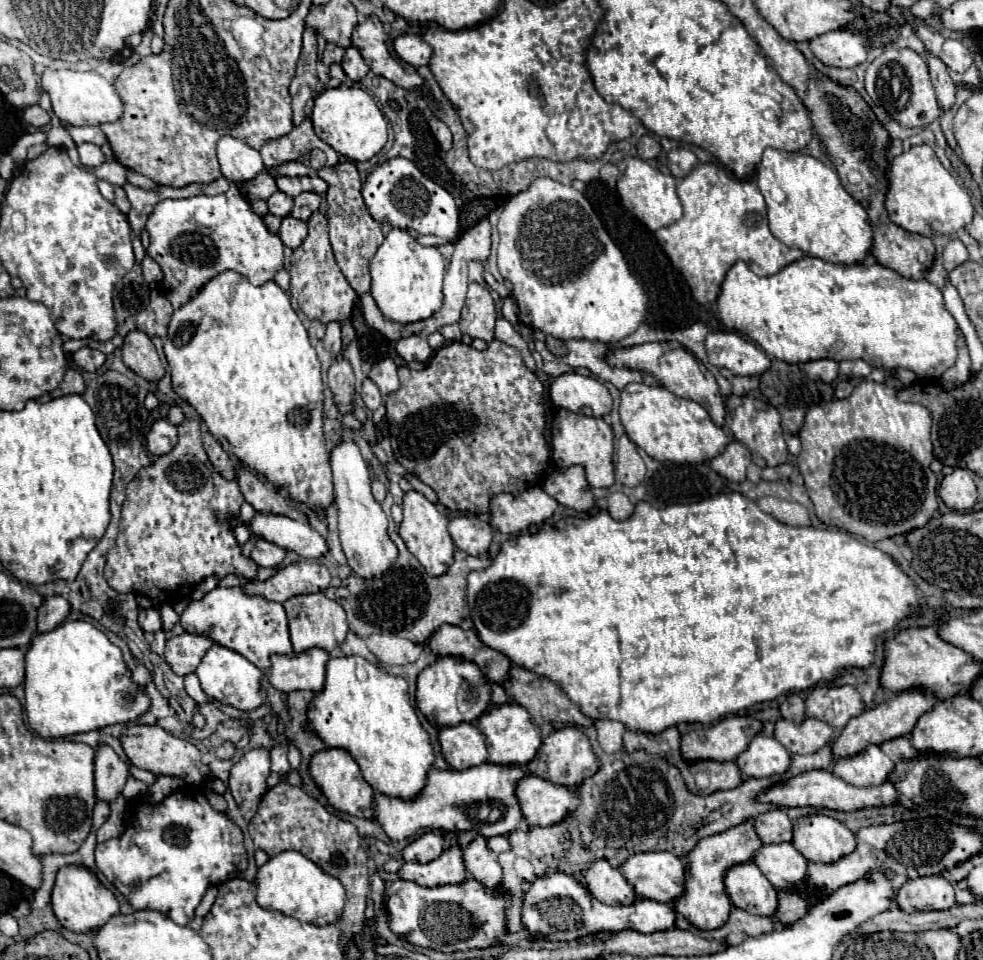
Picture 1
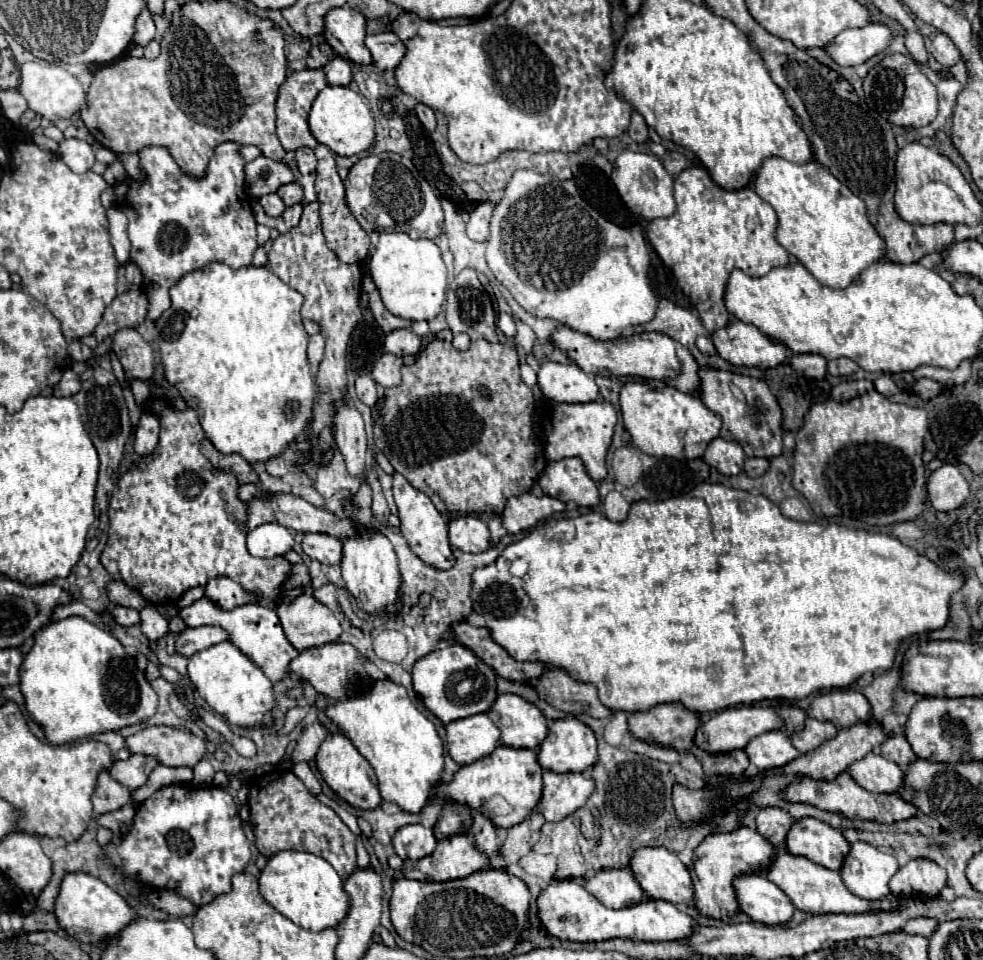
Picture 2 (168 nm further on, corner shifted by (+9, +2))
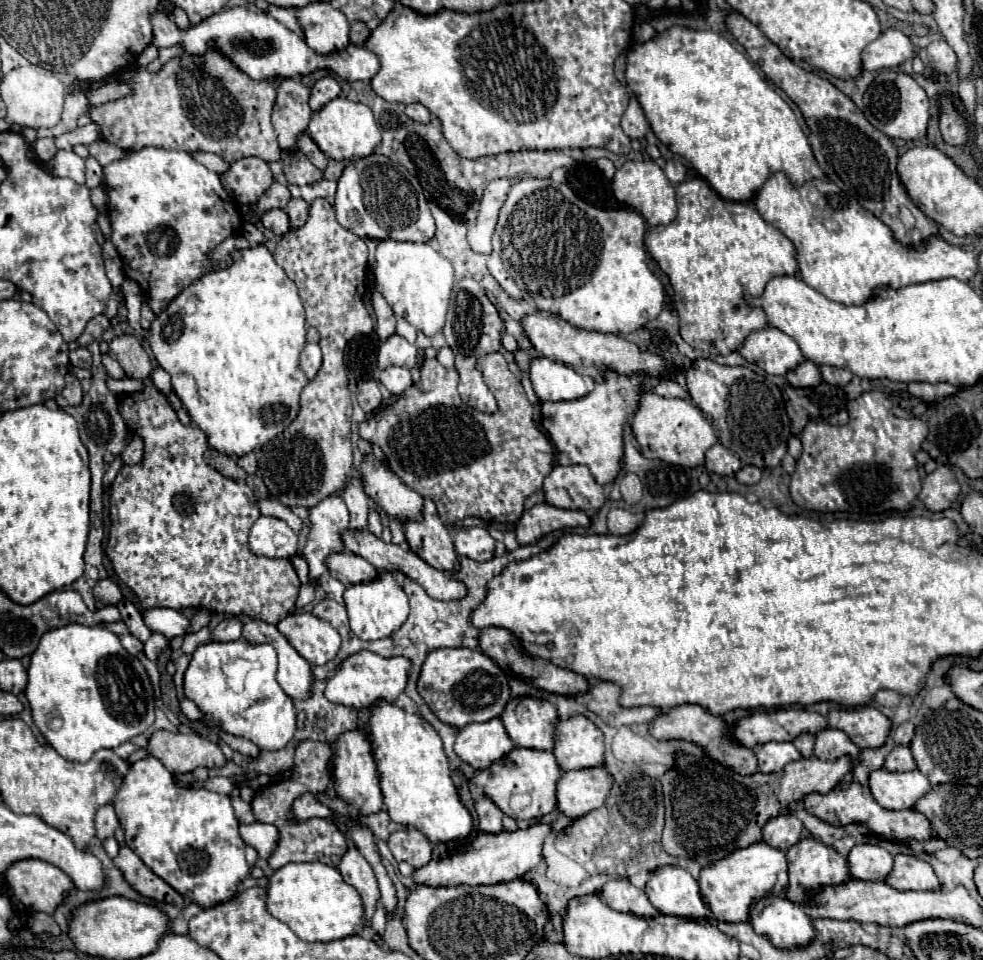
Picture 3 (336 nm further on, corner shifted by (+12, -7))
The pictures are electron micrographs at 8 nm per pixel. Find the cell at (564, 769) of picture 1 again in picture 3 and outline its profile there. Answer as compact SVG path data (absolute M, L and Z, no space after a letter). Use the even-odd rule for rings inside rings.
M571 715L569 719L557 723L553 753L561 769L587 769L603 765L603 733L587 717Z

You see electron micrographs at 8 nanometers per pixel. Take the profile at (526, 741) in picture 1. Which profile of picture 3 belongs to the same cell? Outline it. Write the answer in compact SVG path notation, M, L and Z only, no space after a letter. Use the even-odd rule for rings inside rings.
M515 697L505 707L501 719L507 735L517 747L543 751L553 749L555 725L559 721L553 703L535 697Z

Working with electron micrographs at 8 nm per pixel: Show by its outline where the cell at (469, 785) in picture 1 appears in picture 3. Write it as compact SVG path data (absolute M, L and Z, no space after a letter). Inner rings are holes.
M515 747L501 761L495 761L489 769L479 771L475 775L475 783L483 787L485 795L491 797L503 809L505 815L529 821L549 815L557 807L555 787L559 777L561 777L561 767L557 765L557 759L551 751Z

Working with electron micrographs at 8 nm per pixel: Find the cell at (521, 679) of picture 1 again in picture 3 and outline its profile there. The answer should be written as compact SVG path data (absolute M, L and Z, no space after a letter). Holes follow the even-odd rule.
M591 679L589 695L591 695L591 699L587 701L587 707L593 713L597 713L611 727L649 723L663 713L659 707L653 707L653 705L645 705L645 707L623 707L623 705L619 705L621 687L615 683L599 681L599 679Z

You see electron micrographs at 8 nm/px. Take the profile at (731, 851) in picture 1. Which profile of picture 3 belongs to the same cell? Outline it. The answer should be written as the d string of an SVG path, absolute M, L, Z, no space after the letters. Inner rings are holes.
M753 843L745 849L733 851L729 857L701 869L699 887L709 903L715 919L739 923L747 921L749 909L755 901L771 895L783 895L787 889L787 855L767 843Z

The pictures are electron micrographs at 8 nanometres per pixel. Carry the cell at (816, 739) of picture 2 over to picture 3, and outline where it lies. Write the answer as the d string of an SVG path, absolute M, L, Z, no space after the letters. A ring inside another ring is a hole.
M823 729L815 735L815 757L823 761L835 761L839 757L851 757L853 763L859 761L859 747L839 729Z

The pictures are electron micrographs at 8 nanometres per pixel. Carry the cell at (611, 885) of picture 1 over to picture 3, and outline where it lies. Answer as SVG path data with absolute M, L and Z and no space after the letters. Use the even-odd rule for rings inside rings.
M613 879L607 881L599 897L613 909L623 913L633 913L639 917L655 917L659 911L649 903L645 891L637 889L629 883L629 879Z

